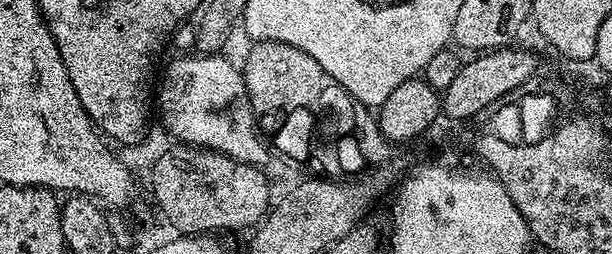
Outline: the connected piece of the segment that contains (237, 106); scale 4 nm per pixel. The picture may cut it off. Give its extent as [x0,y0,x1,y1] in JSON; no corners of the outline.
[157,52,267,164]

